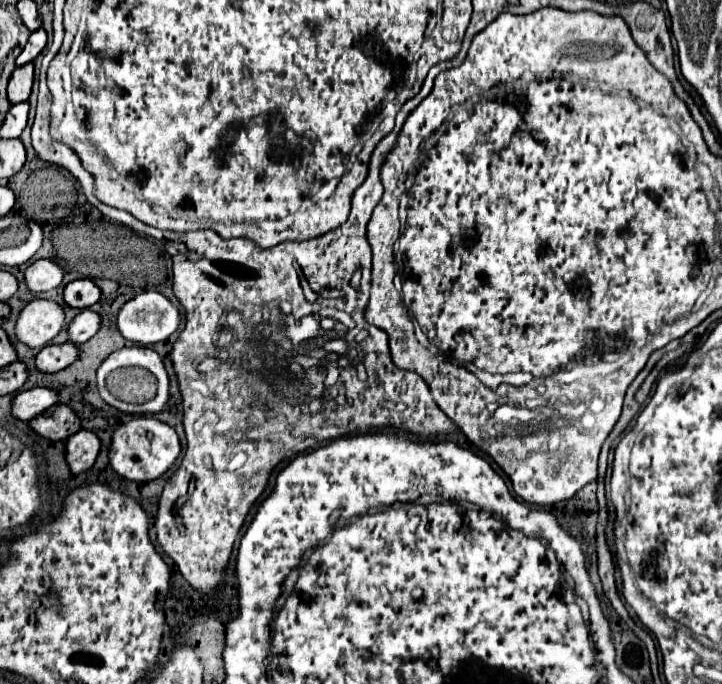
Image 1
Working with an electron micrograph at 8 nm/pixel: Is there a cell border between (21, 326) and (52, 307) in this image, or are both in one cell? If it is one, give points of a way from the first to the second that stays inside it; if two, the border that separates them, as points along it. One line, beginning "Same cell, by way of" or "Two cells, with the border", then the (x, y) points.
Same cell, by way of (36, 315)

